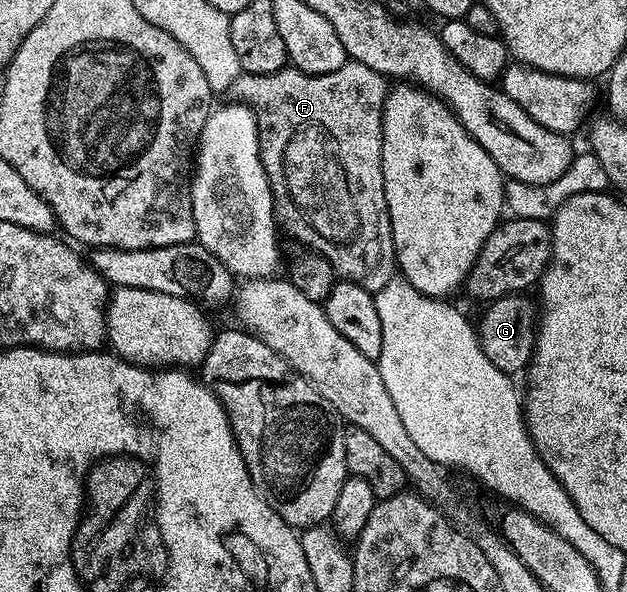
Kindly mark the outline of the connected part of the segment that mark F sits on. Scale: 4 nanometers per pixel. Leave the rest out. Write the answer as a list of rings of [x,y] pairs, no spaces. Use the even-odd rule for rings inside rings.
[[[347,60],[335,72],[320,74],[304,74],[296,68],[276,70],[270,74],[246,74],[244,72],[235,80],[231,94],[236,101],[245,103],[257,116],[260,130],[261,158],[270,182],[274,200],[274,216],[276,224],[285,230],[302,247],[321,254],[333,266],[336,272],[346,282],[358,282],[364,290],[376,292],[381,290],[395,276],[397,255],[393,252],[393,233],[387,208],[387,196],[383,192],[383,108],[387,93],[387,79],[384,74],[367,68],[367,64]]]

